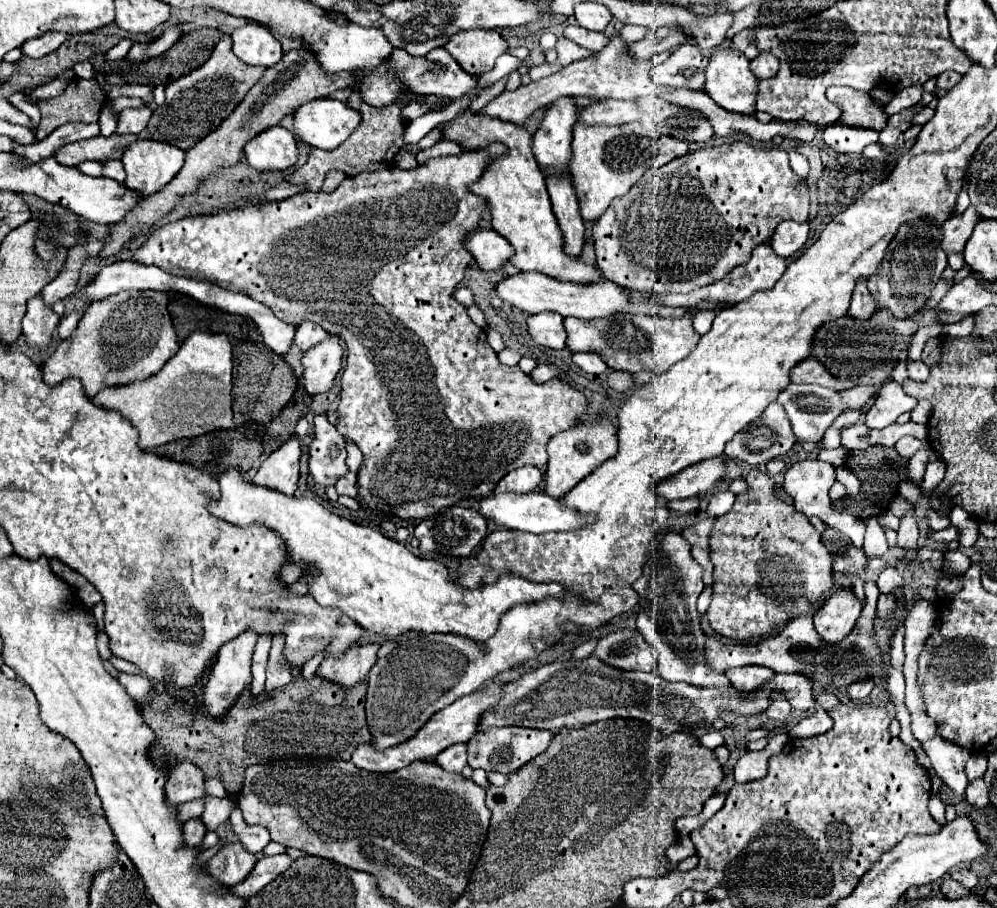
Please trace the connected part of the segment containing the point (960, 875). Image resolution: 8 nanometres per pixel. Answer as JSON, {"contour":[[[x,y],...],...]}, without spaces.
{"contour":[[[967,869],[952,872],[950,876],[953,879],[959,881],[964,887],[969,890],[973,889],[978,883],[978,878]]]}

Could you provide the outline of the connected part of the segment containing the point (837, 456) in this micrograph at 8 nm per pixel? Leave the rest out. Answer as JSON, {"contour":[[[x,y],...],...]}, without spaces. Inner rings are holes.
{"contour":[[[837,447],[837,449],[821,449],[819,455],[817,455],[817,459],[827,461],[827,463],[831,463],[835,467],[843,465],[845,463],[845,457],[847,457],[847,449],[843,449],[843,447]]]}

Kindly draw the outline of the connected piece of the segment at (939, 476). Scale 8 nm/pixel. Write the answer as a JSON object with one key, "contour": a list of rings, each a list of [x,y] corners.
{"contour":[[[939,455],[929,459],[927,471],[923,475],[923,483],[919,485],[923,495],[931,495],[931,491],[935,491],[935,487],[939,487],[939,483],[943,481],[943,475],[945,475],[945,461]]]}

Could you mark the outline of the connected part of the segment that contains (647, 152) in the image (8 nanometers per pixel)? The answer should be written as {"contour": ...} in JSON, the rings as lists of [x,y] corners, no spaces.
{"contour":[[[575,123],[571,151],[573,155],[569,161],[569,171],[573,175],[577,199],[581,205],[581,217],[583,221],[597,221],[607,211],[609,203],[615,197],[625,195],[647,169],[687,155],[689,143],[671,139],[669,135],[649,139],[635,135],[633,131],[629,131],[629,127],[585,127],[581,123]]]}

